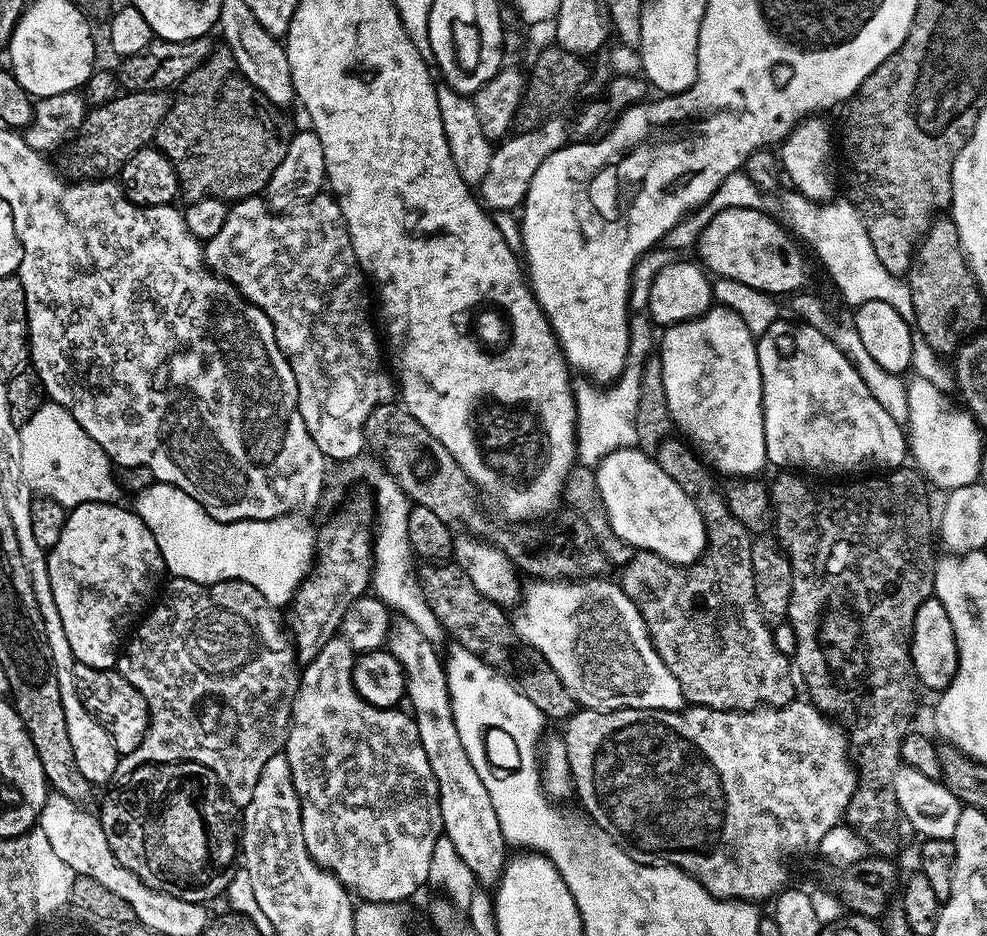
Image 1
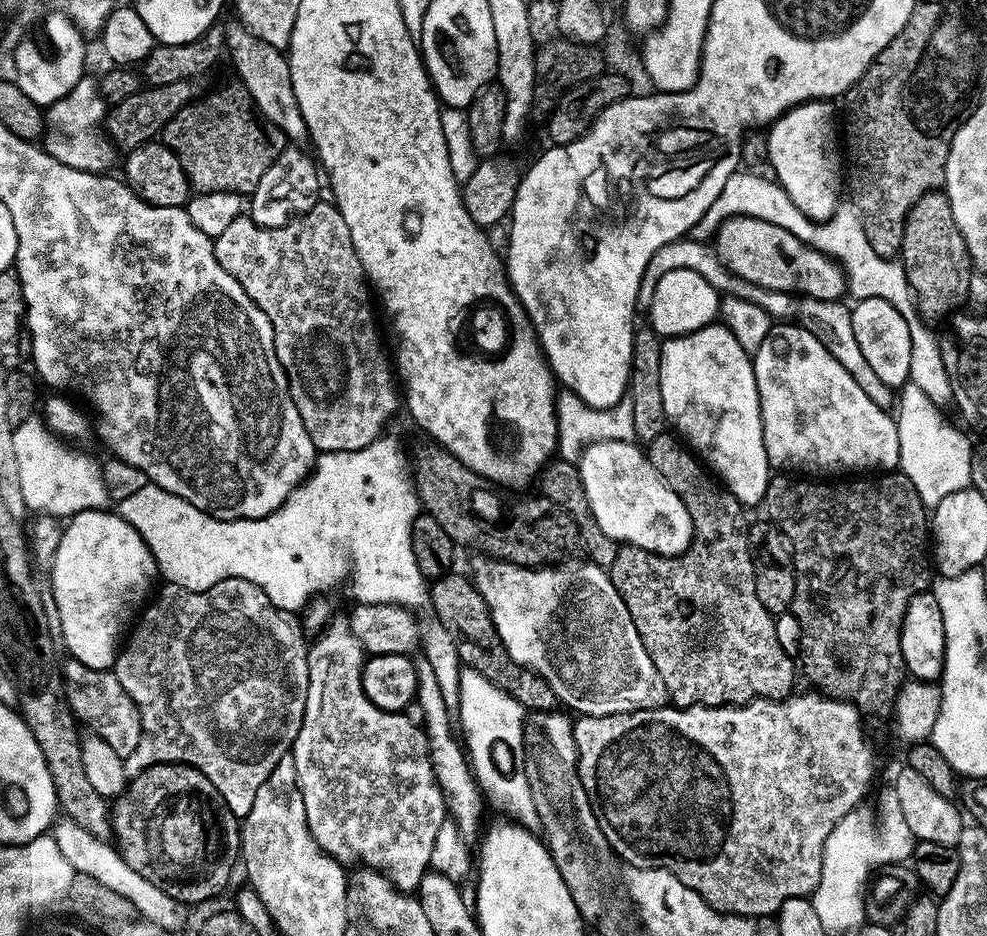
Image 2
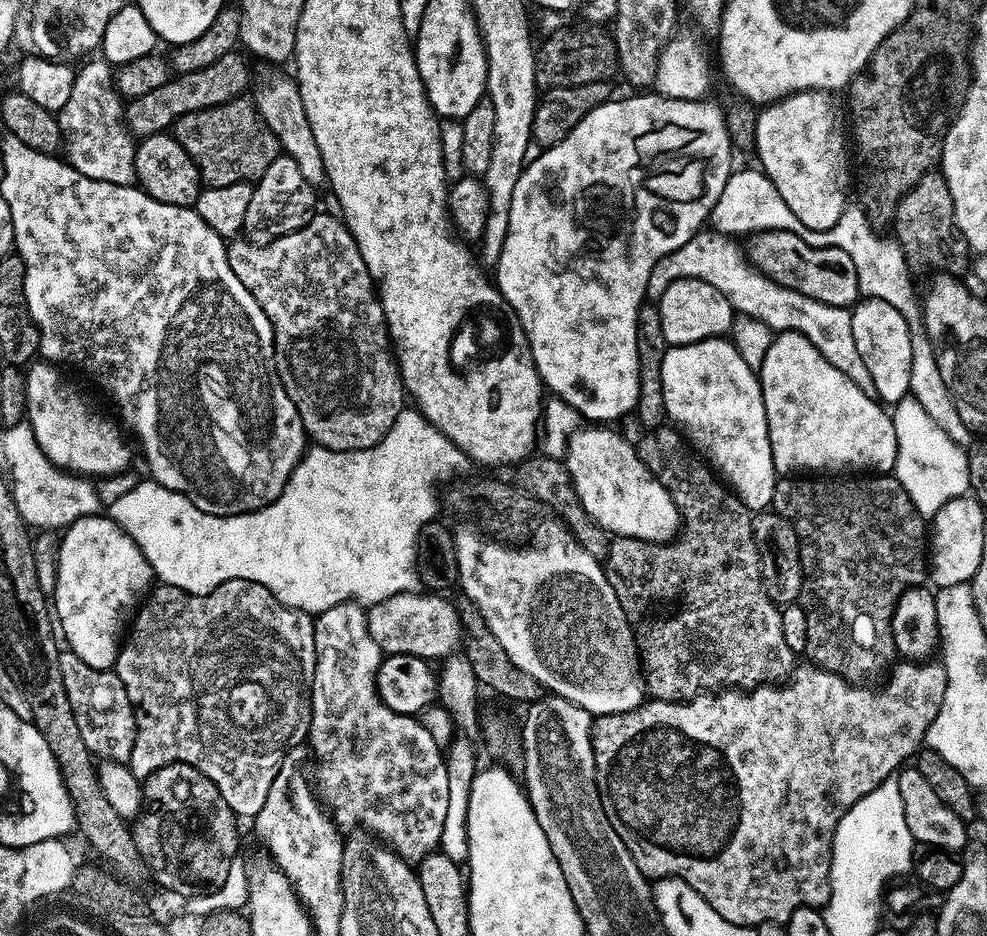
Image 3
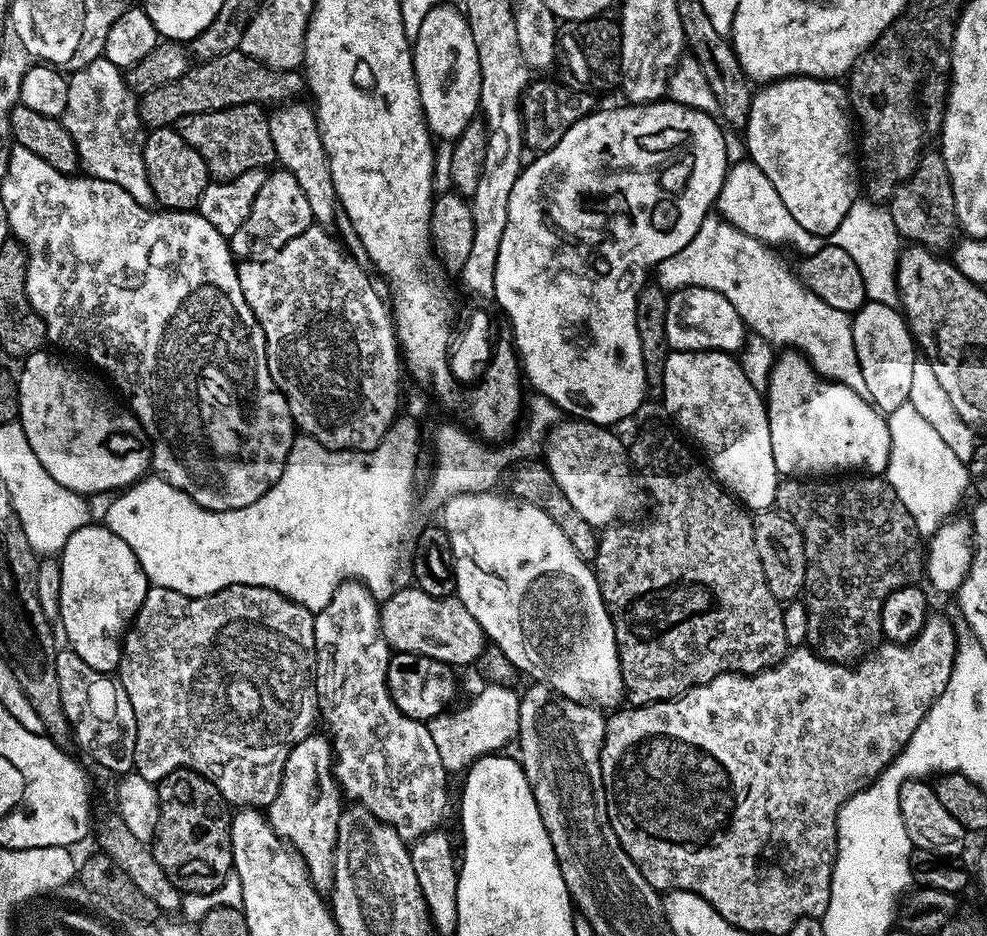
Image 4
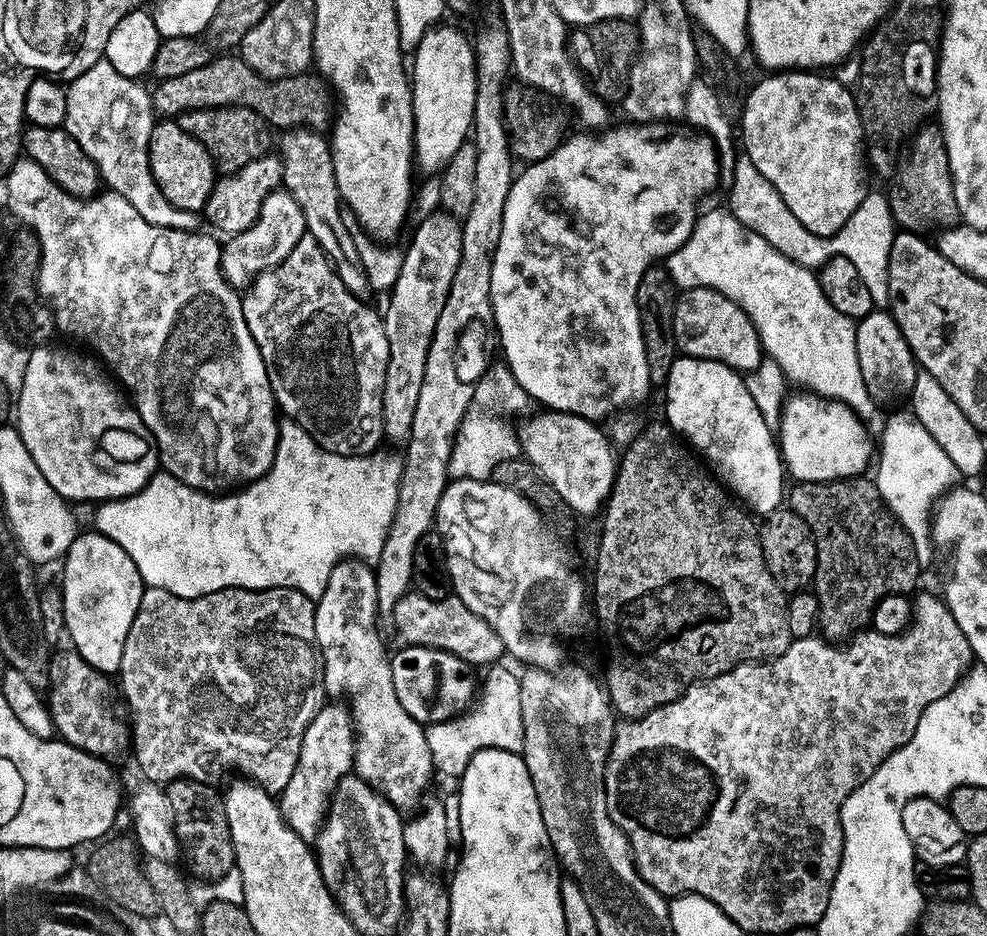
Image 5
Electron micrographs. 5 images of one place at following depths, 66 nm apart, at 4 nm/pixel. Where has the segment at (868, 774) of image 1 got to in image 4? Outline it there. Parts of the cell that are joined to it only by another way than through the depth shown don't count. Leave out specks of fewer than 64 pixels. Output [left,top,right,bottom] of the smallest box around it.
[775,474,926,665]

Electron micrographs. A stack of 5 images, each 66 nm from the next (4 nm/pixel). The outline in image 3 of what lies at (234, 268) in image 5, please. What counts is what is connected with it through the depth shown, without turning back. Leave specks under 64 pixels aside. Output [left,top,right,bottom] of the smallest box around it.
[243,154,317,244]

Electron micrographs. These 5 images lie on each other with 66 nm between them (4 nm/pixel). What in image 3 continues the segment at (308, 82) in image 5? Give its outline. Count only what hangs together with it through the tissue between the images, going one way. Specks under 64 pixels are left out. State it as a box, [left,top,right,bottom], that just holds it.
[122,51,252,137]

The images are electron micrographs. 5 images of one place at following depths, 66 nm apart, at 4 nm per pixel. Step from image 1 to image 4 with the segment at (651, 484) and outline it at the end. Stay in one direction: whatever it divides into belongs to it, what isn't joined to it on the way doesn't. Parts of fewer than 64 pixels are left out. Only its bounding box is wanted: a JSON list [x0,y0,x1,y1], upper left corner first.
[542,418,637,530]

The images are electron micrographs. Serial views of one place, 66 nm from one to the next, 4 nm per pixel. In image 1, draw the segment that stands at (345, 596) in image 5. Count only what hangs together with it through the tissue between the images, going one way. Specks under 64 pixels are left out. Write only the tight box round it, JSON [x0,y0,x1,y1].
[283,638,442,902]

